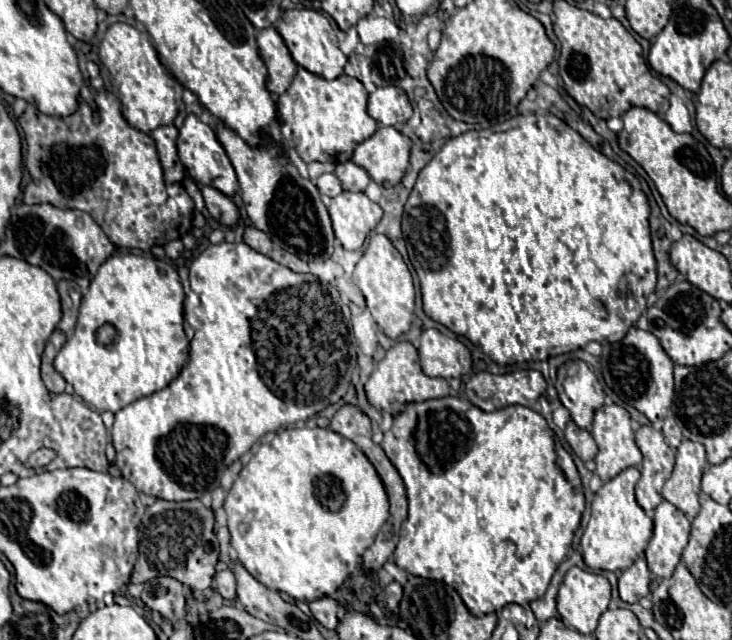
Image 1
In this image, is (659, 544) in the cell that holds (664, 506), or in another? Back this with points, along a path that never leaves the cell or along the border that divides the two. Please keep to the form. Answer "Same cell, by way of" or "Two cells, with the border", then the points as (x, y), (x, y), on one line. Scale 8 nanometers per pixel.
Same cell, by way of (660, 525)

